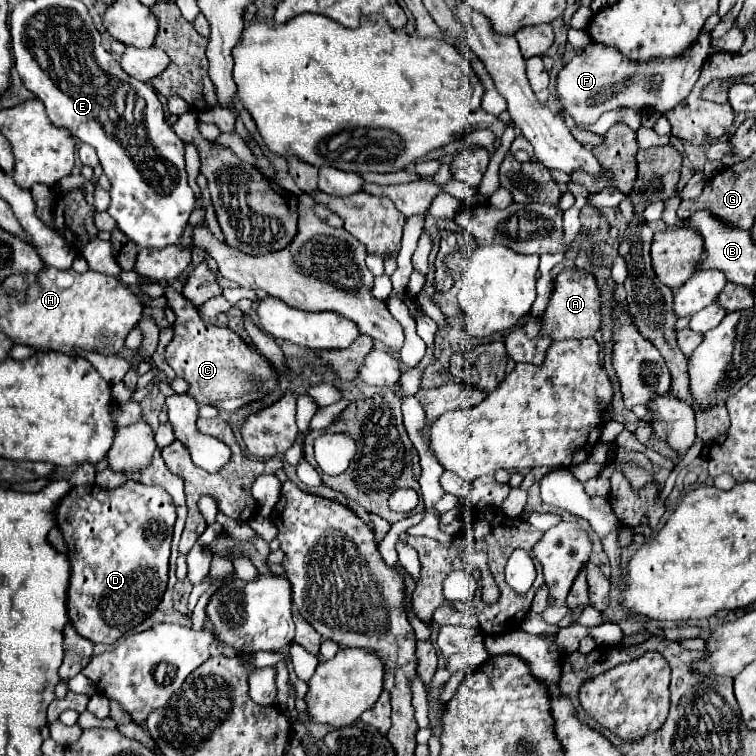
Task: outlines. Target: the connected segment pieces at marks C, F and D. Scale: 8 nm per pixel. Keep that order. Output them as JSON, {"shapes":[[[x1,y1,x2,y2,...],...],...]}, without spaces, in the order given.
{"shapes":[[[170,285,166,287,166,299,176,315,172,327,174,339,166,347,166,361,176,371,176,375,188,383,188,393,196,399,196,403,212,405,222,411,236,411,244,403,260,399,264,397,264,393,274,389,276,385,274,371,262,359,260,353,250,349,230,329,204,323,198,315,198,309]],[[702,31,698,41,690,45,688,51,684,51,678,57,662,57,662,59,650,59,646,61,632,61,626,55,622,55,616,47,602,45,602,43,588,43,580,55,576,55,564,69,558,73,558,99,560,99,560,109,568,111,578,125,592,125,598,121,598,117,604,111,612,111,618,107,632,107,632,109,644,109,652,107,660,113,670,111,676,107,692,89,692,85,698,81,700,69,710,55,710,33]],[[126,481,116,489,102,489,98,485,72,487,68,495,60,499,54,511,56,525,60,527,68,545,70,559,70,583,68,583,68,617,80,637,112,645,124,633,140,625,152,615,164,595,168,583,168,557,172,543,172,527,176,521,176,507,156,485,142,485,138,481]]]}

